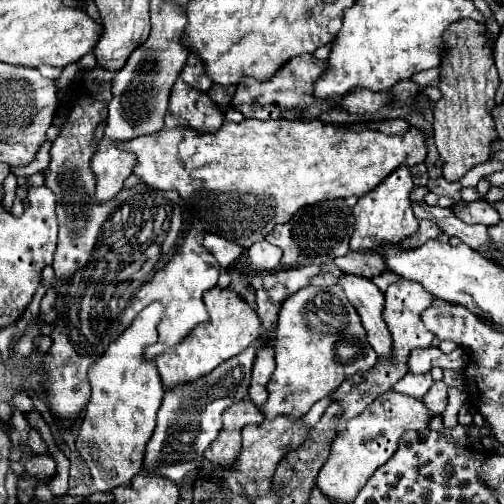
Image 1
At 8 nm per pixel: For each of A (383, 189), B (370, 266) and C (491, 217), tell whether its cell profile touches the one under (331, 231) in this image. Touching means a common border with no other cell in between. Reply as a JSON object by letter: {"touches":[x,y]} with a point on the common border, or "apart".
{"A":{"touches":[353,227]},"B":{"touches":[341,256]},"C":"apart"}

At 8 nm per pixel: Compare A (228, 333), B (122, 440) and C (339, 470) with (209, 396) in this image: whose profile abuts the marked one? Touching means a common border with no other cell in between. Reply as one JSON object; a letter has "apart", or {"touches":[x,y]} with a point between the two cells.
{"A":{"touches":[212,370]},"B":{"touches":[153,430]},"C":"apart"}

